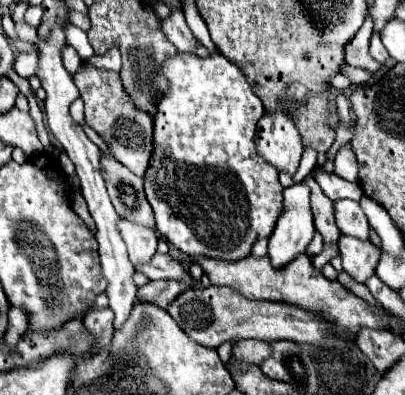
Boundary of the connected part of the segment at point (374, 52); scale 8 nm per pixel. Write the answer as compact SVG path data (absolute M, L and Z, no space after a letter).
M373 32L370 39L369 54L376 61L384 63L389 58L387 50L382 44L381 37L377 32Z

